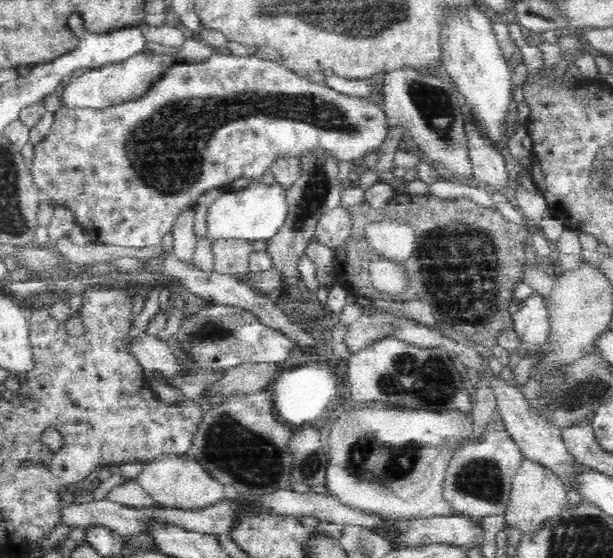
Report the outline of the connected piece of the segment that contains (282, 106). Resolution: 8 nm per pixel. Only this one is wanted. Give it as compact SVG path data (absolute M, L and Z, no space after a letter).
M212 54L205 62L197 64L174 65L169 71L163 72L161 78L152 84L145 94L136 99L127 99L123 102L110 104L97 109L95 107L65 107L61 106L54 112L53 124L45 138L34 149L31 160L31 172L39 190L47 193L53 205L71 208L77 217L77 222L82 225L92 237L95 244L113 244L123 248L145 248L161 243L163 236L171 232L175 218L183 208L194 208L201 194L211 188L226 186L237 178L260 179L265 172L269 172L270 164L279 157L293 155L299 157L313 147L325 147L333 151L339 160L357 160L365 158L371 152L377 152L389 134L389 121L382 107L374 104L369 98L347 96L329 88L321 77L303 76L282 66L277 61L271 61L259 56L233 56L232 54Z

